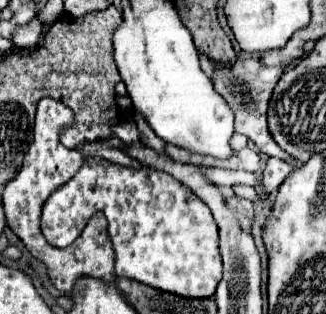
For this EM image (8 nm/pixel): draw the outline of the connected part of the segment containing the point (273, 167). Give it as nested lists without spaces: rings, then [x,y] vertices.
[[[269,159],[267,165],[265,165],[265,171],[263,171],[263,179],[261,179],[261,185],[265,189],[265,193],[273,193],[287,177],[287,173],[291,173],[291,165],[287,165],[287,161],[279,161],[279,159]]]

